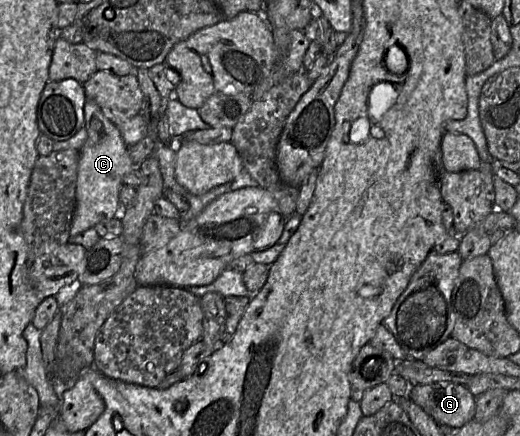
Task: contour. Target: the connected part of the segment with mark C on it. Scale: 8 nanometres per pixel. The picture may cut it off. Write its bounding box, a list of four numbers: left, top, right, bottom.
[70,99,134,236]

